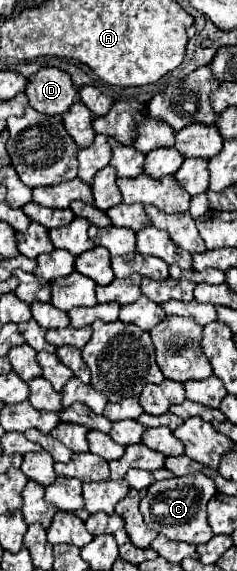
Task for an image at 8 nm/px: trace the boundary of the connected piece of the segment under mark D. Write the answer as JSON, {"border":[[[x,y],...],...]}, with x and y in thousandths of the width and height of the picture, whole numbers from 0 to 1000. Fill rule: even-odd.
{"border":[[[177,117],[110,152],[118,180],[194,201],[262,201],[329,173],[295,131],[245,117]]]}

